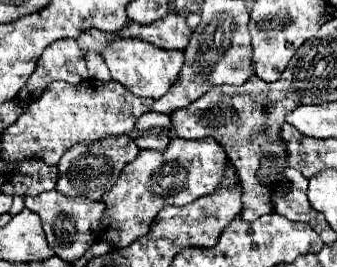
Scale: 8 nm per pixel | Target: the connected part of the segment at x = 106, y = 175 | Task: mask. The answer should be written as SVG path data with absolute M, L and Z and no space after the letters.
M128 135L110 137L108 141L104 141L104 143L98 141L94 145L74 145L72 149L68 149L62 155L62 159L58 163L56 189L62 195L70 195L70 197L80 195L80 197L88 197L88 199L100 199L118 181L126 163L136 159L138 151L140 149L136 147L136 143Z

